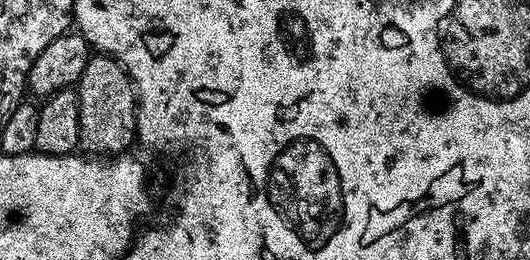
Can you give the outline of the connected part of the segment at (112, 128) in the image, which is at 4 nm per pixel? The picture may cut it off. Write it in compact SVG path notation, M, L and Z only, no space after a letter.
M105 54L90 56L75 92L80 103L80 148L97 157L120 156L131 143L137 132L136 89L130 83L128 70L122 68L113 57Z

